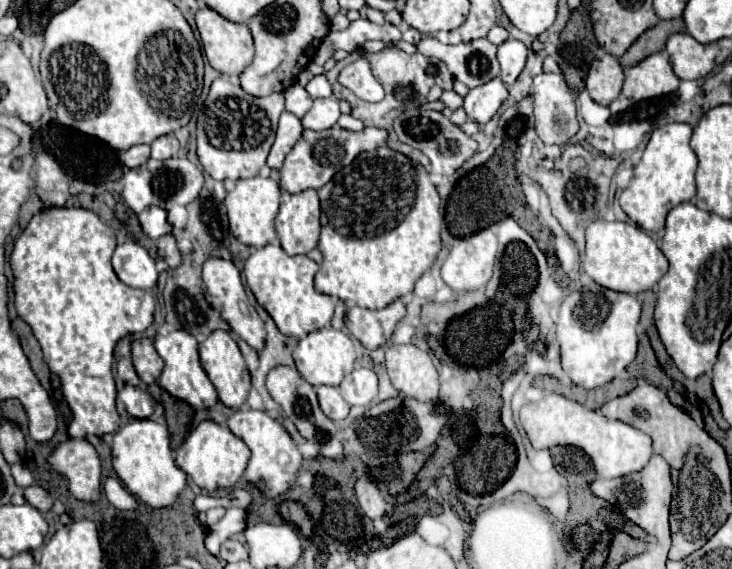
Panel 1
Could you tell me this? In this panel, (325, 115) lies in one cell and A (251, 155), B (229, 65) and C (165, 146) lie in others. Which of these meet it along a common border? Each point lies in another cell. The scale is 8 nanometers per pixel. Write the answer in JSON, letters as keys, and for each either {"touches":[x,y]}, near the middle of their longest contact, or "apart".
{"A":"apart","B":"apart","C":"apart"}

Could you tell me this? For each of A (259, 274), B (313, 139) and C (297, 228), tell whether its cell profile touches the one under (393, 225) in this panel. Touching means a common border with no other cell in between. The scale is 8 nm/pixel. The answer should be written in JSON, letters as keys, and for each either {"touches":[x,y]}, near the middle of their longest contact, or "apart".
{"A":{"touches":[315,287]},"B":{"touches":[349,164]},"C":{"touches":[318,236]}}

